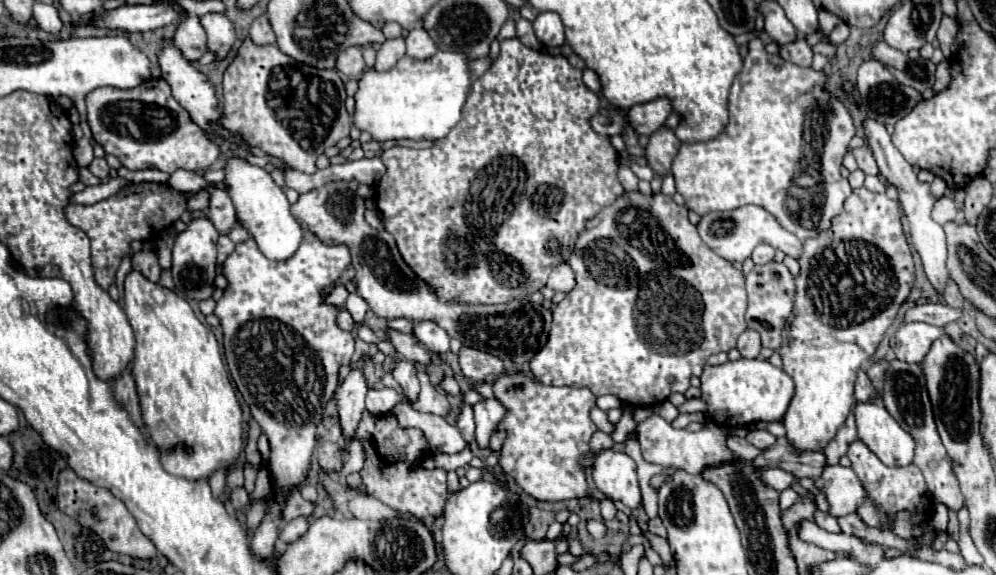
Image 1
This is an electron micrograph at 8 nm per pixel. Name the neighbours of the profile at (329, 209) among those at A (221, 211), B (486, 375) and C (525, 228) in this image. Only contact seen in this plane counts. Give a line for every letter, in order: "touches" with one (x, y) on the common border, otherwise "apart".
A: apart
B: touches (483, 351)
C: touches (431, 288)

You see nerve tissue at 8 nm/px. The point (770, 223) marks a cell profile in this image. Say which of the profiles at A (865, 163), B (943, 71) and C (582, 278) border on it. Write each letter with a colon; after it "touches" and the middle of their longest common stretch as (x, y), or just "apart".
A: apart
B: apart
C: touches (712, 249)

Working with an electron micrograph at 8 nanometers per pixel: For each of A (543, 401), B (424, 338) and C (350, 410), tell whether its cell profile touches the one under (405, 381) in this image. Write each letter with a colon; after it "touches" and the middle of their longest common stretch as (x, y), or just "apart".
A: apart
B: apart
C: apart

